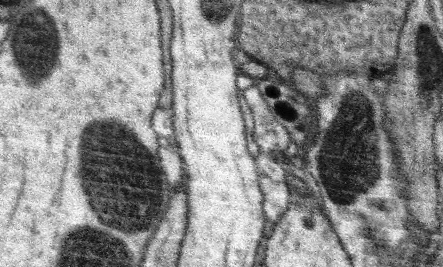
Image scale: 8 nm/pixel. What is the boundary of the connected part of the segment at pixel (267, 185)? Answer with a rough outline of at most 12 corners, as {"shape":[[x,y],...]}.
{"shape":[[261,173],[264,211],[272,226],[287,212],[290,190],[285,181]]}

